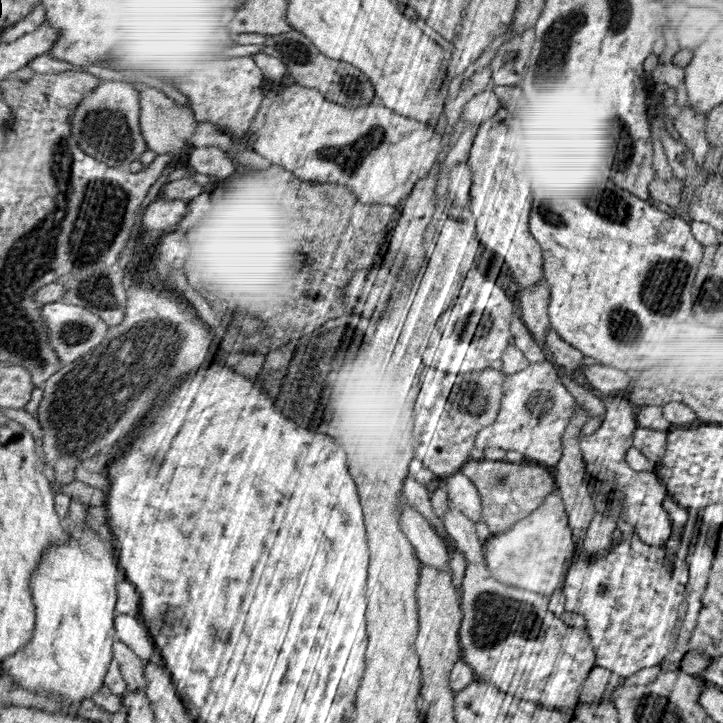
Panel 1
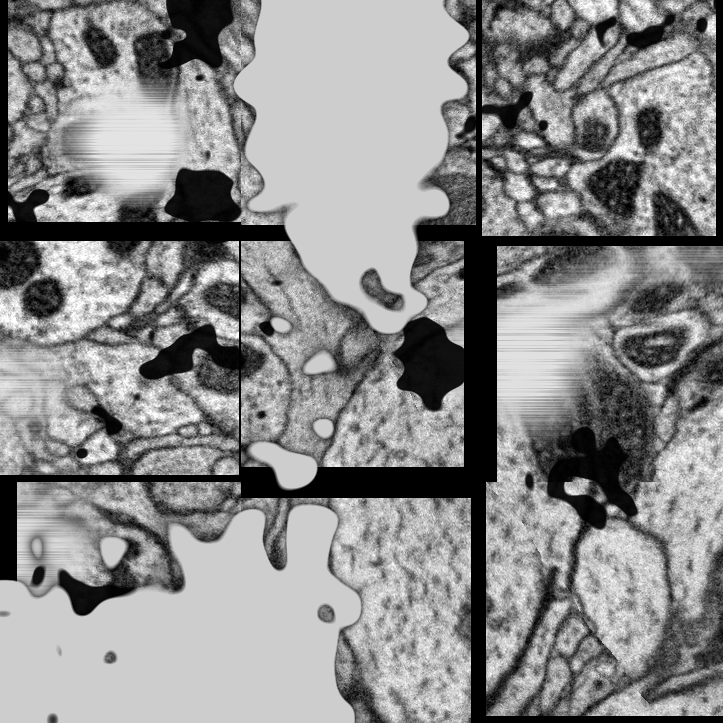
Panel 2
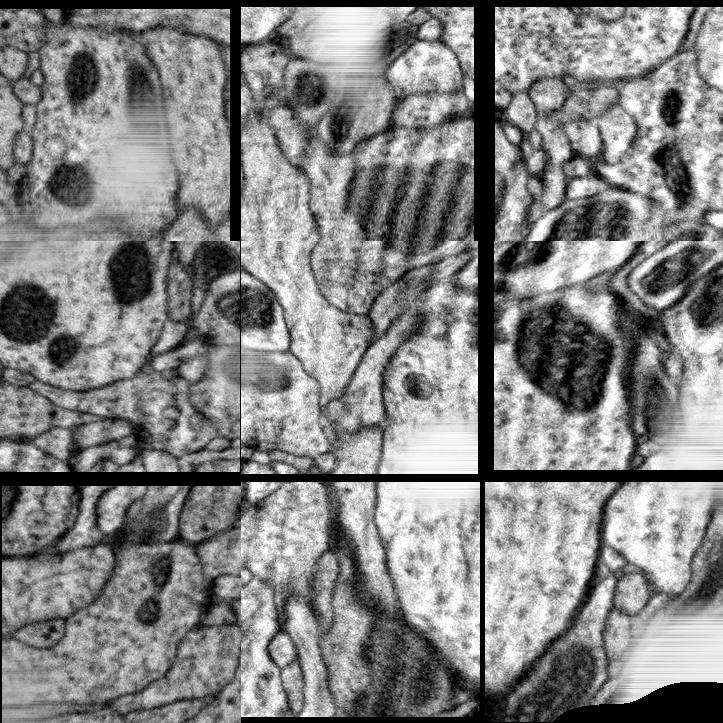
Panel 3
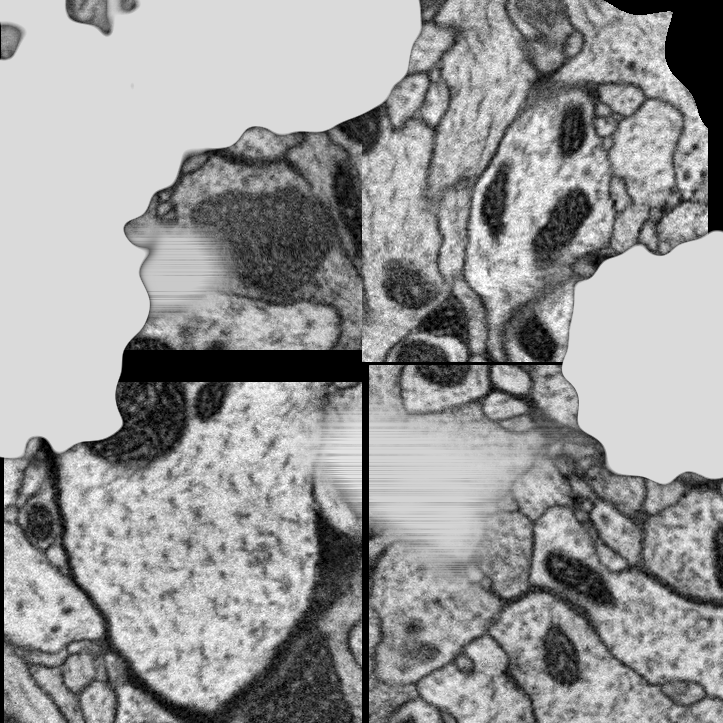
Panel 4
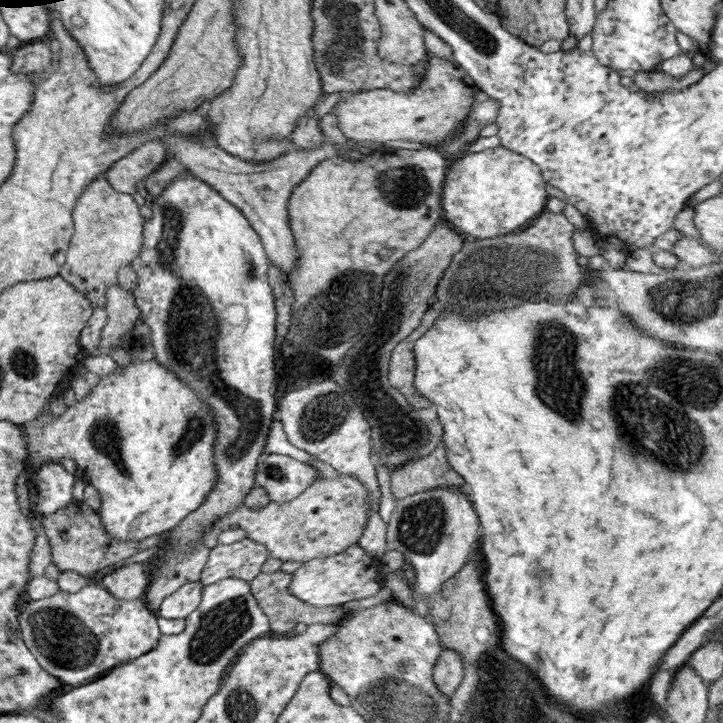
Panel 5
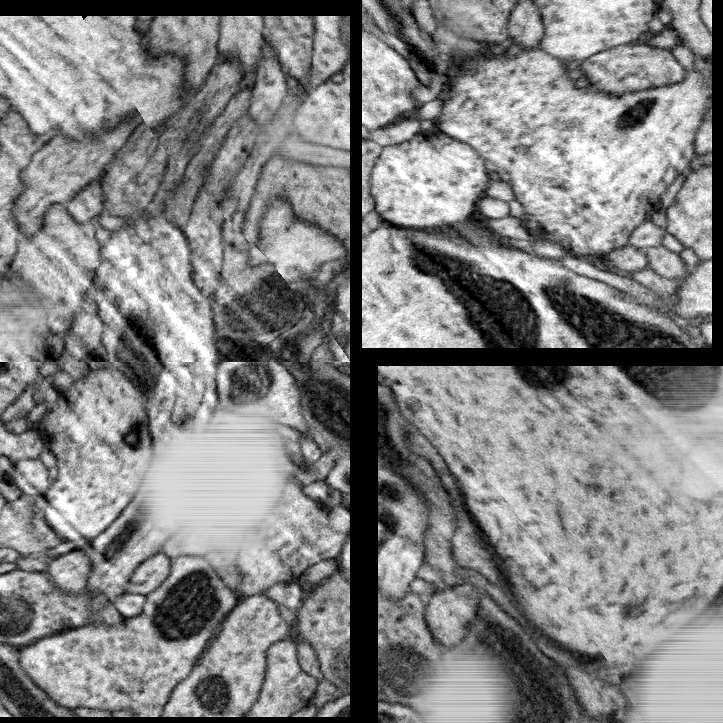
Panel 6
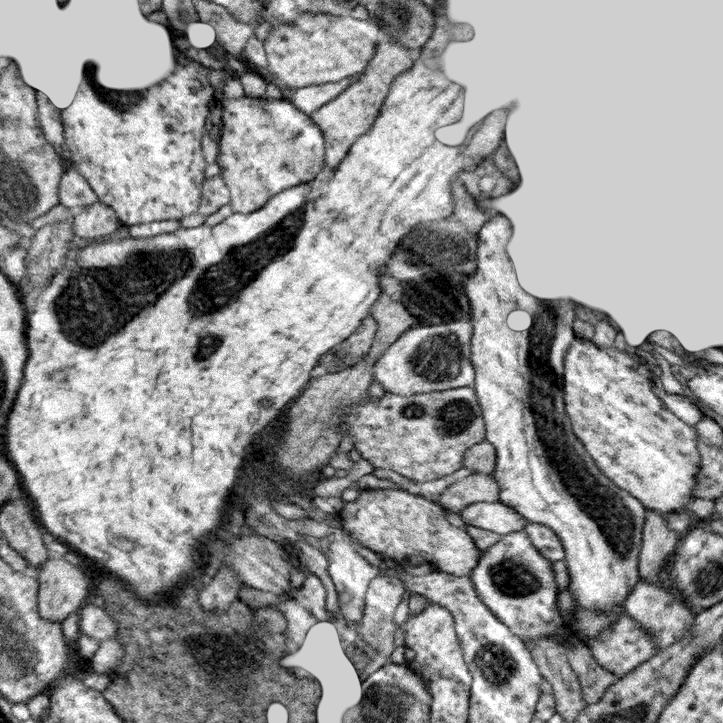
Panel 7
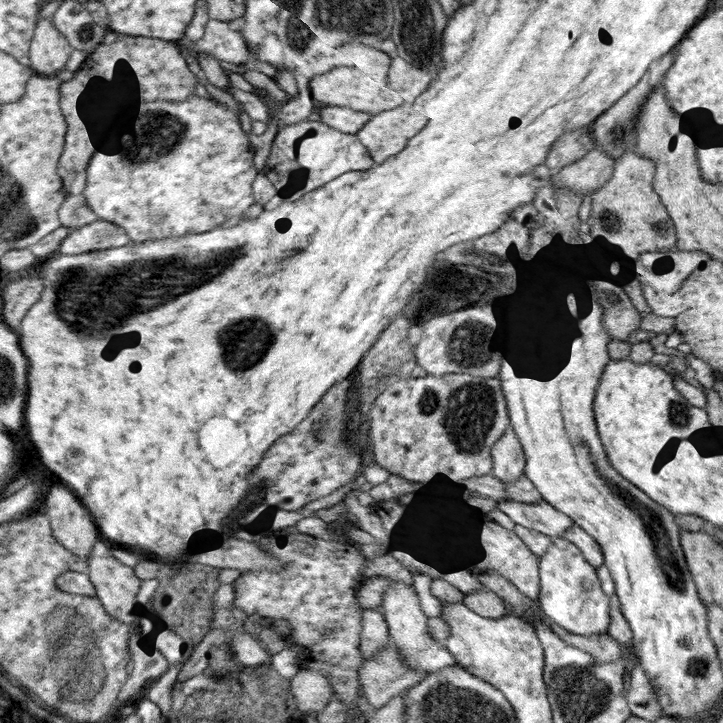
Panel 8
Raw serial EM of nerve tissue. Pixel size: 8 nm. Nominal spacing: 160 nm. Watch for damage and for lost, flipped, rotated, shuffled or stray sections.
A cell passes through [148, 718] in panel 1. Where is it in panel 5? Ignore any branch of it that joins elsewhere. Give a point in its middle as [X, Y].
[686, 699]

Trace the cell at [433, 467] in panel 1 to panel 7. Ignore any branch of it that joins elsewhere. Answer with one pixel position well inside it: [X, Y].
[478, 488]

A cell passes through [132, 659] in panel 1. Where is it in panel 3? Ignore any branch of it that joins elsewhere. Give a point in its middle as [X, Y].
[631, 592]

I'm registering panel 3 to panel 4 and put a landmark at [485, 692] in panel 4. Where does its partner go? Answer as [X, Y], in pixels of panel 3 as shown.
[229, 628]

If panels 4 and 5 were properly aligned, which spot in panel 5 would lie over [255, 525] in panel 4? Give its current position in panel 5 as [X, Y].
[540, 557]

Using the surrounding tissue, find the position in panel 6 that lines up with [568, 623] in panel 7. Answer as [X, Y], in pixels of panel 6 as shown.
[132, 656]

